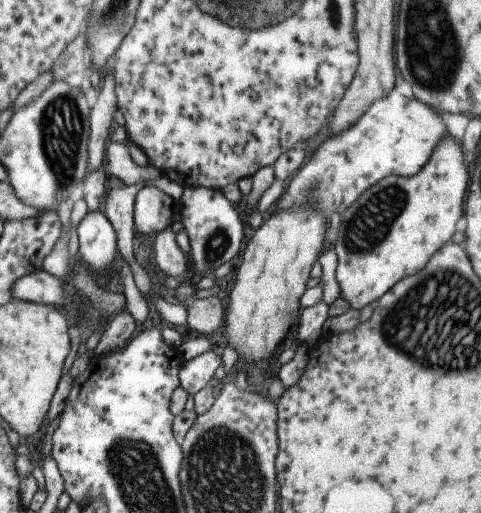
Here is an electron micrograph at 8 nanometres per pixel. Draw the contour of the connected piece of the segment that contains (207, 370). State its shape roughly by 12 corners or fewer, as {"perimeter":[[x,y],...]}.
{"perimeter":[[212,349],[184,360],[179,385],[194,396],[210,382],[219,364]]}

